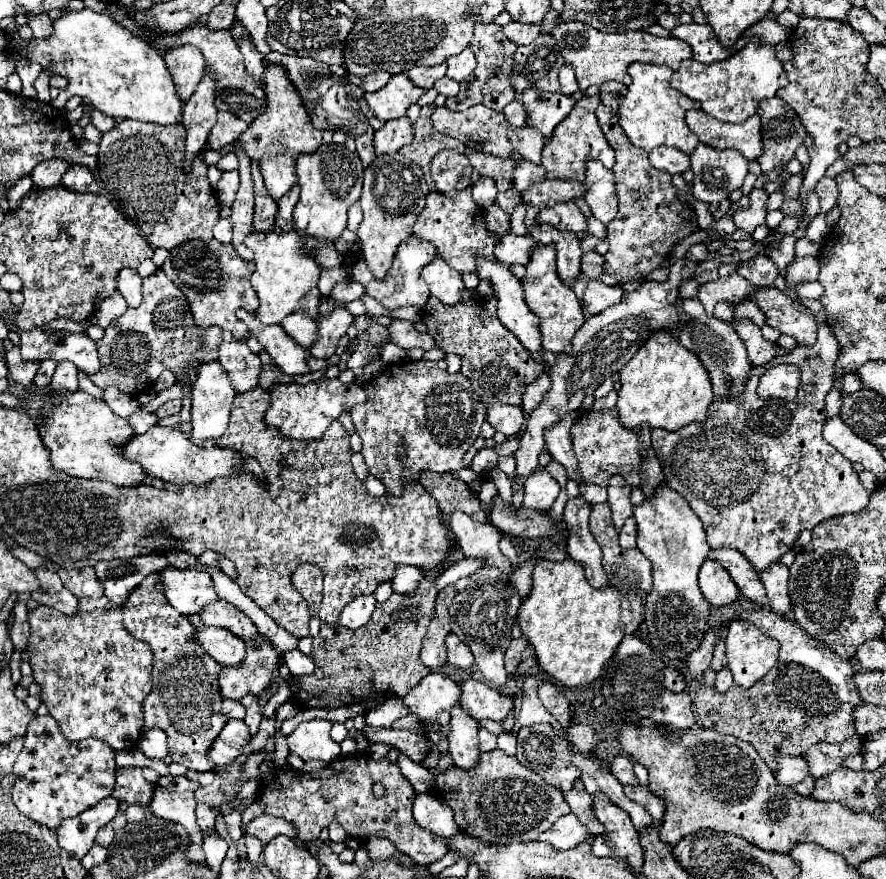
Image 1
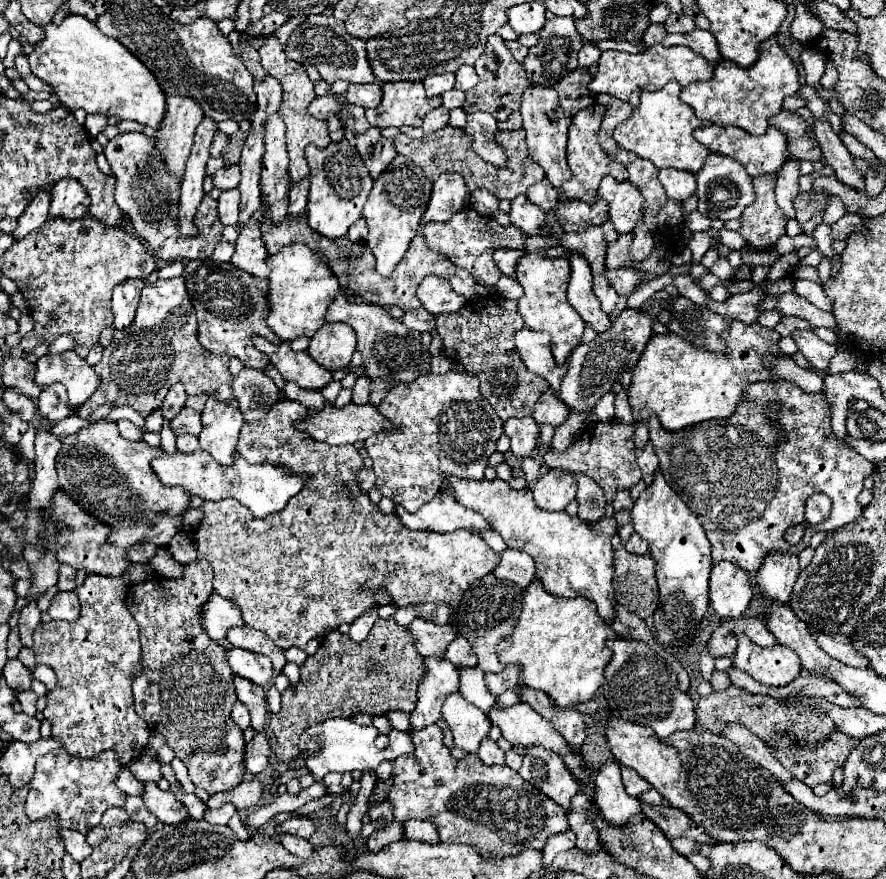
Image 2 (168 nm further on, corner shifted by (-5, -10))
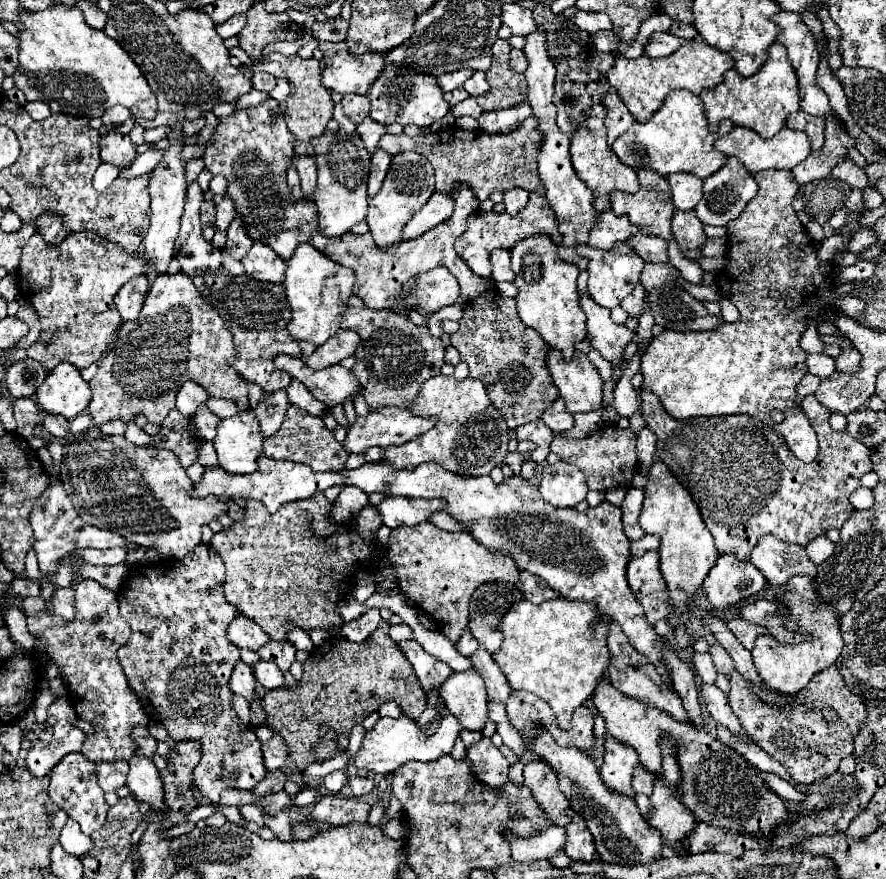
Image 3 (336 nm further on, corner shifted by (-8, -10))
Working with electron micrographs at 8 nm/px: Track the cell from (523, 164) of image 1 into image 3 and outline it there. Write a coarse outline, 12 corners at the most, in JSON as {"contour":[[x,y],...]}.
{"contour":[[533,192],[519,216],[477,210],[455,252],[483,278],[489,254],[547,234],[559,246],[559,220]]}

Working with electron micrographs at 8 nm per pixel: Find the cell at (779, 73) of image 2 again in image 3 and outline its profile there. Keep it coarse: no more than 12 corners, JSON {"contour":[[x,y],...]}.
{"contour":[[787,52],[699,94],[707,120],[773,138],[799,110]]}

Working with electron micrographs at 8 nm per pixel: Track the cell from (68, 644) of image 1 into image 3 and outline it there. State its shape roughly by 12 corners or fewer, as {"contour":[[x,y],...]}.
{"contour":[[75,586],[77,616],[27,628],[63,674],[77,718],[81,754],[131,760],[149,718],[115,648],[131,628],[117,592]]}

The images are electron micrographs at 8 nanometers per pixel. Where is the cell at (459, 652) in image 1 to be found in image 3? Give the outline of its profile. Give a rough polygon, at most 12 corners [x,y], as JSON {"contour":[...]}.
{"contour":[[465,630],[457,642],[463,656],[473,656],[479,648],[477,640]]}

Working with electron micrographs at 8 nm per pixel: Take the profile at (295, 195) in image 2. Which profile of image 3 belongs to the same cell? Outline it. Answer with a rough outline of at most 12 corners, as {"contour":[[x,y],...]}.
{"contour":[[297,158],[301,192],[311,200],[317,182],[315,158]]}

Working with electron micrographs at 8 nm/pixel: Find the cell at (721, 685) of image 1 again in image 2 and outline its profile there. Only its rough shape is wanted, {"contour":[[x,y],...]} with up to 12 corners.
{"contour":[[714,670],[708,682],[714,690],[730,688],[724,672]]}

